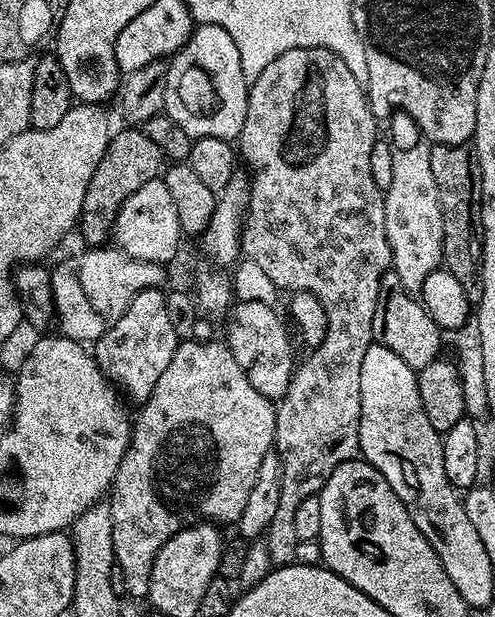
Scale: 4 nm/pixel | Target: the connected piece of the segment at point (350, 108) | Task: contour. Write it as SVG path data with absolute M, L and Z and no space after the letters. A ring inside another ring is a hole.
M298 48L297 50L285 50L279 58L273 58L269 66L261 71L255 81L249 84L247 90L247 113L245 114L245 126L241 126L241 134L237 141L237 152L247 163L246 171L249 173L249 191L251 197L247 203L247 214L243 217L243 242L241 252L244 257L252 259L265 270L266 277L271 278L279 290L292 292L308 292L325 306L325 339L321 346L310 349L307 361L300 363L291 374L291 381L287 387L287 393L283 399L278 401L275 410L275 443L273 451L279 456L281 466L281 498L277 501L277 511L273 522L267 527L265 543L269 550L269 558L272 565L282 566L295 563L299 539L295 533L294 519L297 506L305 502L305 498L318 496L325 486L329 474L337 470L339 464L346 460L354 460L360 455L359 450L359 423L361 422L361 361L365 359L365 350L373 342L373 314L377 310L377 290L383 277L383 273L391 268L391 247L385 234L385 202L383 201L384 189L373 182L373 174L369 174L369 158L373 154L373 146L377 139L375 133L377 121L371 112L367 101L367 93L364 85L353 78L353 70L341 59L339 55L328 48Z

